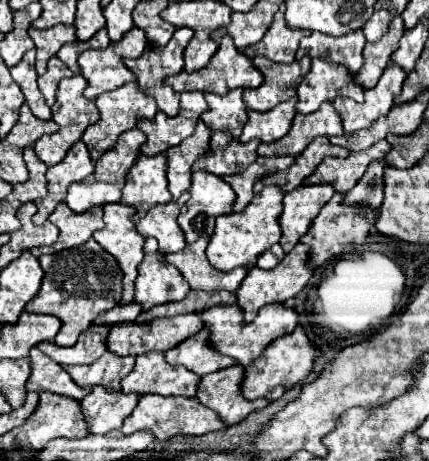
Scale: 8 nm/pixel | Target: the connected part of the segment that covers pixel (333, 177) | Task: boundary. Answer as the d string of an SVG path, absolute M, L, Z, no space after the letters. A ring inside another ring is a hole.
M381 140L373 144L373 148L367 148L363 152L351 152L347 158L325 158L317 170L305 180L305 184L331 184L335 192L349 192L357 180L365 174L367 166L375 160L385 160L385 154L391 150L391 144L387 140Z

